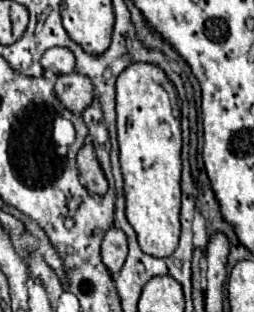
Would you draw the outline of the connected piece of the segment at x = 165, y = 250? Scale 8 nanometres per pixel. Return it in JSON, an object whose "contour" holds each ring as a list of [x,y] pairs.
{"contour":[[[152,62],[130,64],[116,82],[116,114],[120,166],[124,174],[126,218],[138,234],[142,252],[166,258],[172,256],[180,240],[180,174],[182,174],[182,130],[172,112],[172,82],[166,72]]]}

